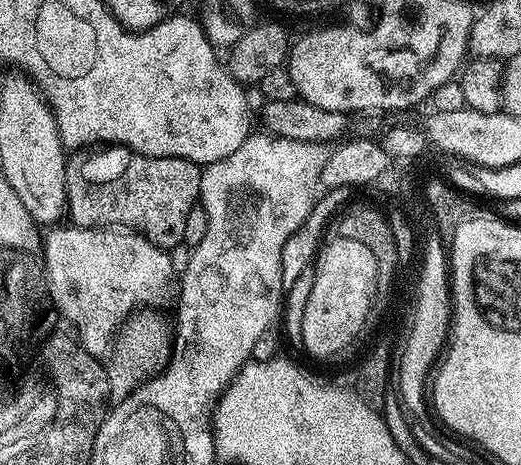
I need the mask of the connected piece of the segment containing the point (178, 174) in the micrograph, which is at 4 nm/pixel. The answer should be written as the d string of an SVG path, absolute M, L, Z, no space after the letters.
M115 145L73 155L66 163L66 215L75 226L131 227L165 249L183 244L186 217L200 198L201 164L178 157L150 157Z

